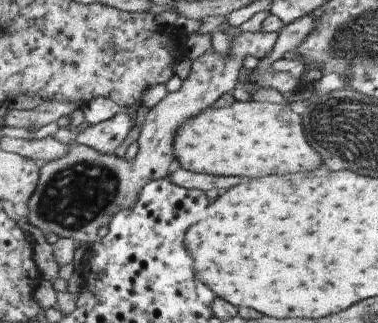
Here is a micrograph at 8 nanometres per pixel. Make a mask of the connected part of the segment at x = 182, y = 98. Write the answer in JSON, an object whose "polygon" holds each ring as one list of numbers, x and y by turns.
{"polygon":[[281,31,273,32,273,34,262,33,242,33,234,37,232,42,231,54,217,54,216,52,208,52,194,60,191,76,184,81,179,91,169,93,169,96,160,102,153,110,150,110,146,117,145,123,141,130,141,140,139,141,140,150,134,160,127,160,125,156,117,156,99,152,97,148,81,142,72,142,71,152,59,160,47,162,42,165,41,185,37,188,37,192,29,202,30,212,28,220,35,226,42,229,46,234,55,232,59,237,73,237,82,244,89,243,94,245,98,242,98,232,104,226,110,226,113,219,119,212,123,212,128,208,135,208,141,200,141,192,145,192,145,187,155,182,155,180,167,178,171,170,177,165,177,151,175,148,177,132,181,130,181,126,193,118,197,118,203,110,208,110,219,98,223,98,227,92,233,93,233,90,239,86,241,81,245,60,249,56,255,56,259,59,265,58,267,54,271,54,277,46,277,42,281,36]]}

